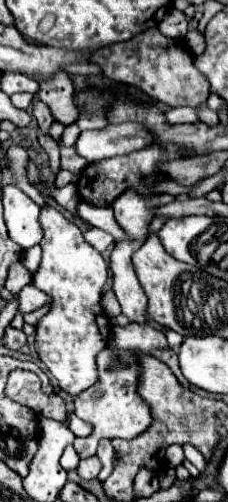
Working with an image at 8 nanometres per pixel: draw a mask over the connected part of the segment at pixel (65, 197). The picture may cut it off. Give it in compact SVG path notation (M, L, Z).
M67 184L63 188L55 188L51 192L51 196L67 210L71 210L75 214L75 206L79 202L79 196L77 196L77 184Z

